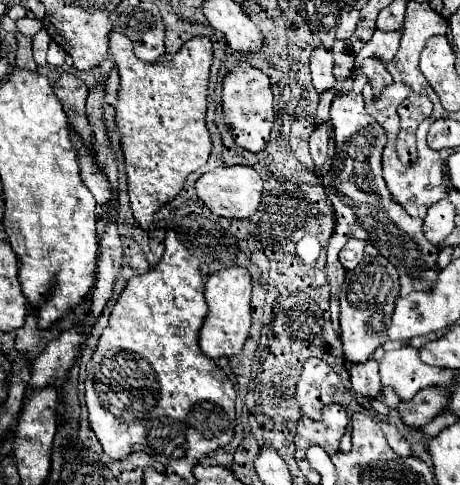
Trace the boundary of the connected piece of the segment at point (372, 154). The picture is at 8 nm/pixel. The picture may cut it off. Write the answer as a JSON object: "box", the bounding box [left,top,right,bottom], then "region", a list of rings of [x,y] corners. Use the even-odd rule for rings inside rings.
{"box":[322,31,440,297],"region":[[[380,31],[372,35],[372,39],[364,45],[364,49],[356,57],[356,65],[352,71],[352,89],[346,93],[336,91],[336,97],[332,101],[330,109],[330,121],[334,127],[334,139],[336,139],[336,155],[332,157],[330,171],[322,177],[322,183],[326,187],[328,199],[336,211],[336,229],[328,243],[328,275],[340,277],[340,263],[338,253],[346,239],[358,237],[368,243],[372,243],[380,255],[384,255],[400,273],[400,295],[406,297],[414,291],[428,291],[436,283],[436,277],[440,273],[440,267],[436,263],[438,247],[430,245],[430,241],[422,233],[422,219],[416,219],[400,205],[396,205],[388,193],[388,187],[382,179],[382,149],[386,145],[386,131],[384,127],[366,113],[364,101],[362,101],[362,87],[366,85],[366,77],[360,69],[362,59],[376,57],[382,63],[392,61],[392,57],[398,51],[400,31]]]}

